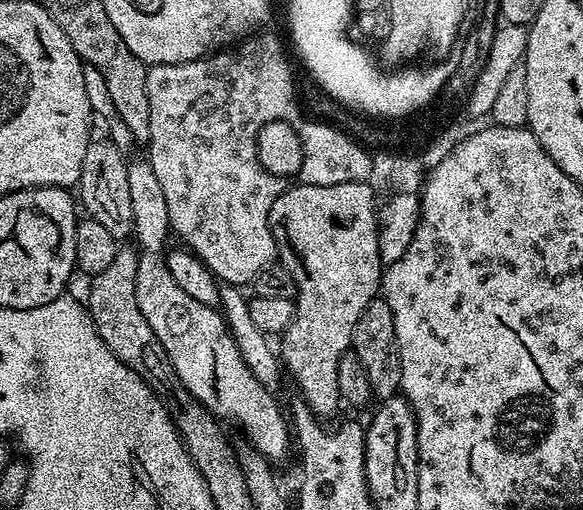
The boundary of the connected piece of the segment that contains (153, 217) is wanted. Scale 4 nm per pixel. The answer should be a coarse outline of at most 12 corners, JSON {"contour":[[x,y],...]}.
{"contour":[[127,166],[137,306],[185,390],[268,461],[289,422],[220,309],[169,274],[169,206]]}

